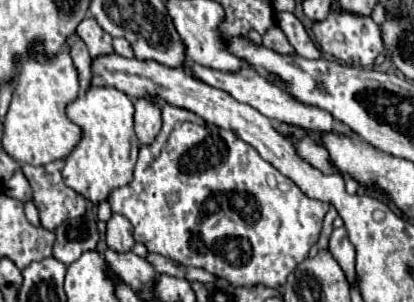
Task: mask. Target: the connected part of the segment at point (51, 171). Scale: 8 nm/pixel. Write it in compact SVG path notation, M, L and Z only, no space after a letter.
M55 160L45 166L21 166L23 174L27 176L33 196L35 196L35 206L41 216L41 224L47 230L55 230L61 222L69 218L77 218L85 214L87 200L73 192L61 176L63 170L63 160Z

